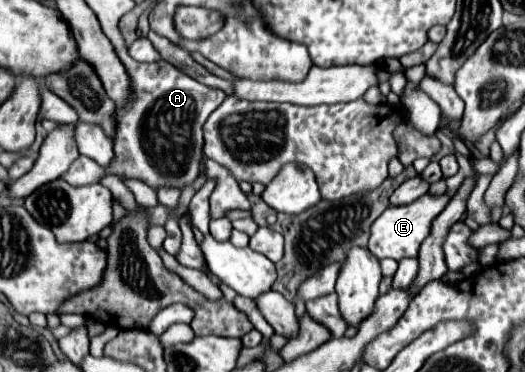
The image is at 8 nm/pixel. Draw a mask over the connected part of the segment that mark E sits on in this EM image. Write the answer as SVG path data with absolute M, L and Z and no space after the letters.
M425 193L423 197L419 197L417 201L409 203L409 205L399 205L399 207L387 207L385 213L373 223L371 227L371 237L369 237L369 251L377 257L377 259L385 259L391 257L395 261L401 261L403 257L417 257L419 253L419 245L423 243L423 239L429 235L431 231L431 221L445 209L445 205L449 203L449 195L431 195Z

